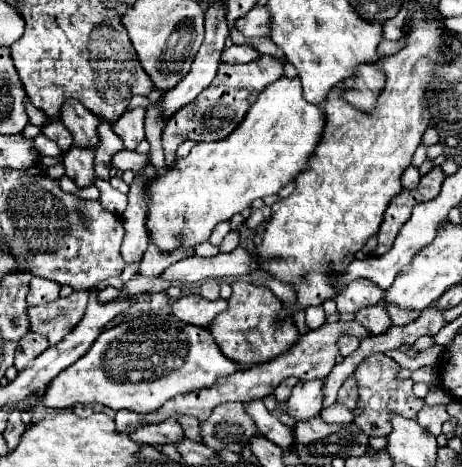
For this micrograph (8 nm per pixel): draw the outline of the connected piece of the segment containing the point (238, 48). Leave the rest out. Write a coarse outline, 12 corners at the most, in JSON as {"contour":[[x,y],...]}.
{"contour":[[233,44],[221,60],[247,64],[261,54],[251,44]]}

